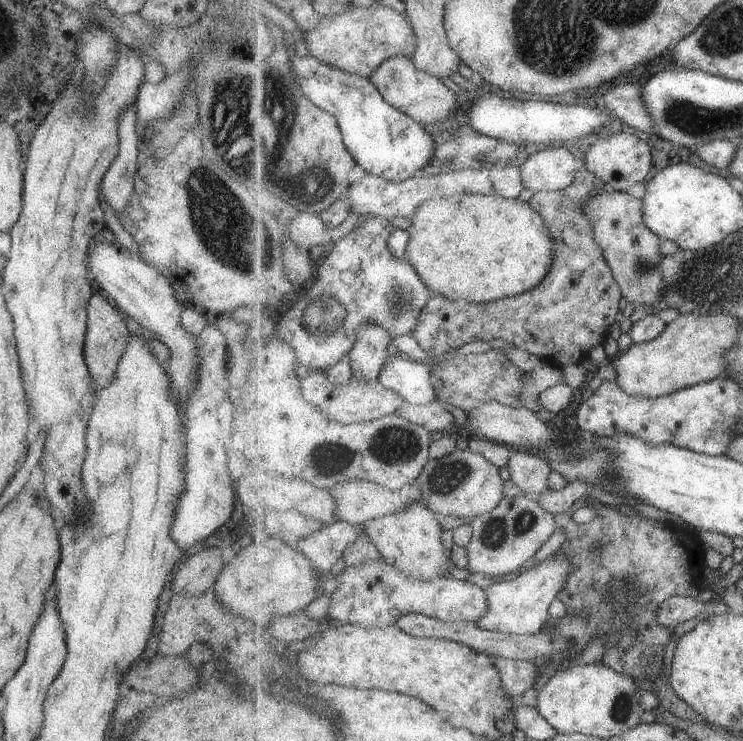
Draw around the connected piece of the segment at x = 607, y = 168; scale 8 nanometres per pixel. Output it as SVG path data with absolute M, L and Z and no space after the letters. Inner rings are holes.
M618 129L603 133L602 138L588 147L585 166L602 178L611 191L624 192L627 188L635 186L637 182L645 182L653 168L653 153L649 144L634 134Z

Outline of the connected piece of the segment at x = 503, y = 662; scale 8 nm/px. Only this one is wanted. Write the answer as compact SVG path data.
M489 656L501 671L502 685L511 698L519 700L523 692L534 688L535 681L538 679L535 662Z

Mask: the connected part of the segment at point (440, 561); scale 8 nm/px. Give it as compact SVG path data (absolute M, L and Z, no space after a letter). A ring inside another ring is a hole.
M421 501L412 504L405 511L370 520L365 526L385 560L408 577L430 581L435 577L452 576L451 569L454 565L441 540L444 528L440 517Z

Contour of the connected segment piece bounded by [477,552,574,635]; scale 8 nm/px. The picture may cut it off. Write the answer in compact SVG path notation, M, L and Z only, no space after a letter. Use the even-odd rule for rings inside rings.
M559 552L556 555L544 553L532 564L517 573L514 579L499 581L486 589L489 610L477 624L483 630L510 635L534 635L541 632L545 622L550 618L549 606L559 598L573 569L572 560L567 555L563 555L563 552Z

